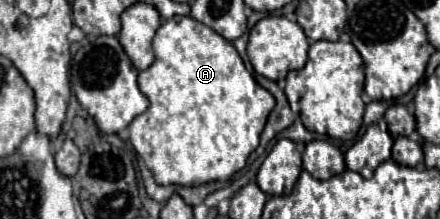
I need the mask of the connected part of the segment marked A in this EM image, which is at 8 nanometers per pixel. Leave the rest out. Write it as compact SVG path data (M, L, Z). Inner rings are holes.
M190 16L162 22L154 36L154 54L154 64L138 74L150 108L130 124L134 150L162 186L228 180L256 150L274 96L256 84L232 42Z

